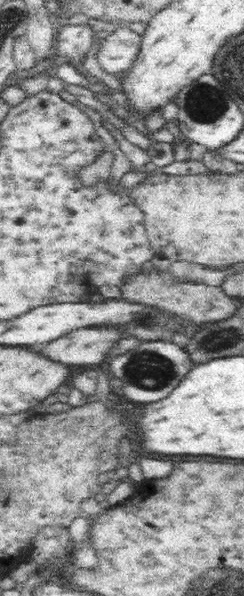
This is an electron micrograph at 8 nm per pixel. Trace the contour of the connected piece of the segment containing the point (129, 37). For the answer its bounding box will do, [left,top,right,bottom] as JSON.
[97,27,141,77]

